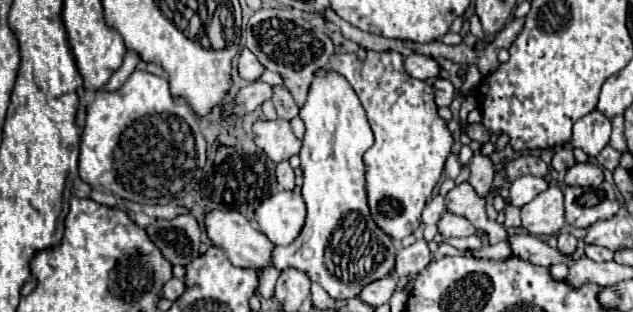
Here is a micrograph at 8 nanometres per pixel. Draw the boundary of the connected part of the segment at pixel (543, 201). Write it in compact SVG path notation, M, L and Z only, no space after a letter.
M550 184L546 192L538 194L532 202L522 206L520 216L522 216L522 226L534 236L558 234L566 222L562 190Z

